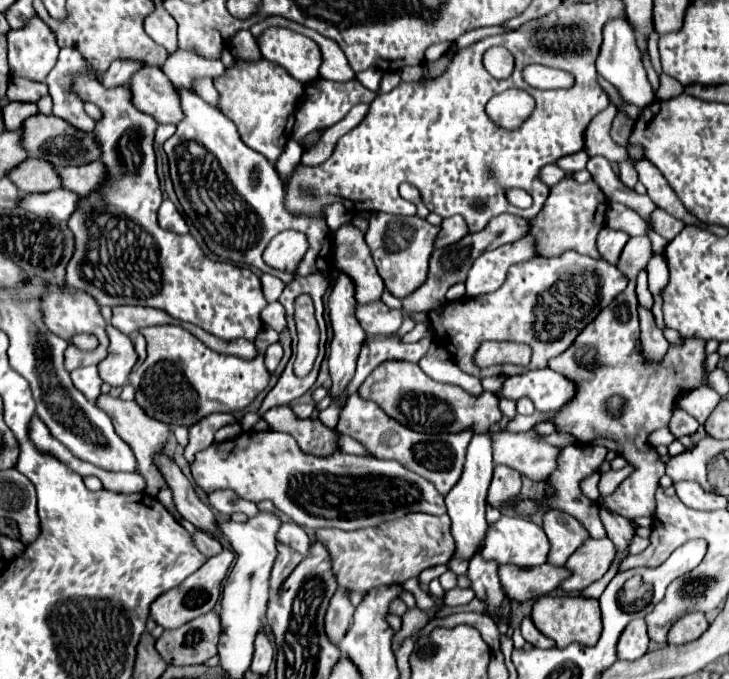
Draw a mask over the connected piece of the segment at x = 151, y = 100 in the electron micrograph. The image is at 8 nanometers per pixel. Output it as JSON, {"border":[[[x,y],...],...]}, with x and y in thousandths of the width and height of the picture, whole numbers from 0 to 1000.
{"border":[[[198,97],[178,124],[181,150],[189,162],[211,171],[219,183],[244,183],[252,174],[247,138],[217,97]]]}

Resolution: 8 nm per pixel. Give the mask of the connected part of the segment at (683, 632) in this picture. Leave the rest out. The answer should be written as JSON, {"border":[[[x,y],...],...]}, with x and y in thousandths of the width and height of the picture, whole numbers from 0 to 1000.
{"border":[[[944,901],[936,910],[930,910],[919,931],[916,931],[916,946],[919,948],[938,948],[952,940],[960,940],[960,934],[971,925],[971,913],[960,901]]]}

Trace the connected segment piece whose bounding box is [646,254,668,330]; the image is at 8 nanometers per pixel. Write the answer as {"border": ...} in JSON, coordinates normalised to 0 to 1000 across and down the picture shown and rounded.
{"border":[[[897,374],[897,380],[892,383],[886,401],[889,401],[889,427],[892,427],[894,439],[897,439],[894,459],[897,459],[901,480],[909,486],[912,476],[908,459],[908,427],[916,418],[916,392],[914,392],[911,377]]]}

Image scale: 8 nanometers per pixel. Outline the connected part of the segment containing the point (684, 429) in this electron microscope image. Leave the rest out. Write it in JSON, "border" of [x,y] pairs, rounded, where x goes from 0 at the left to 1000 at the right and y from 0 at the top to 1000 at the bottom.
{"border":[[[927,604],[922,610],[922,619],[919,619],[919,636],[927,642],[927,645],[936,645],[936,642],[949,642],[955,633],[957,633],[957,622],[941,610],[938,604]]]}

